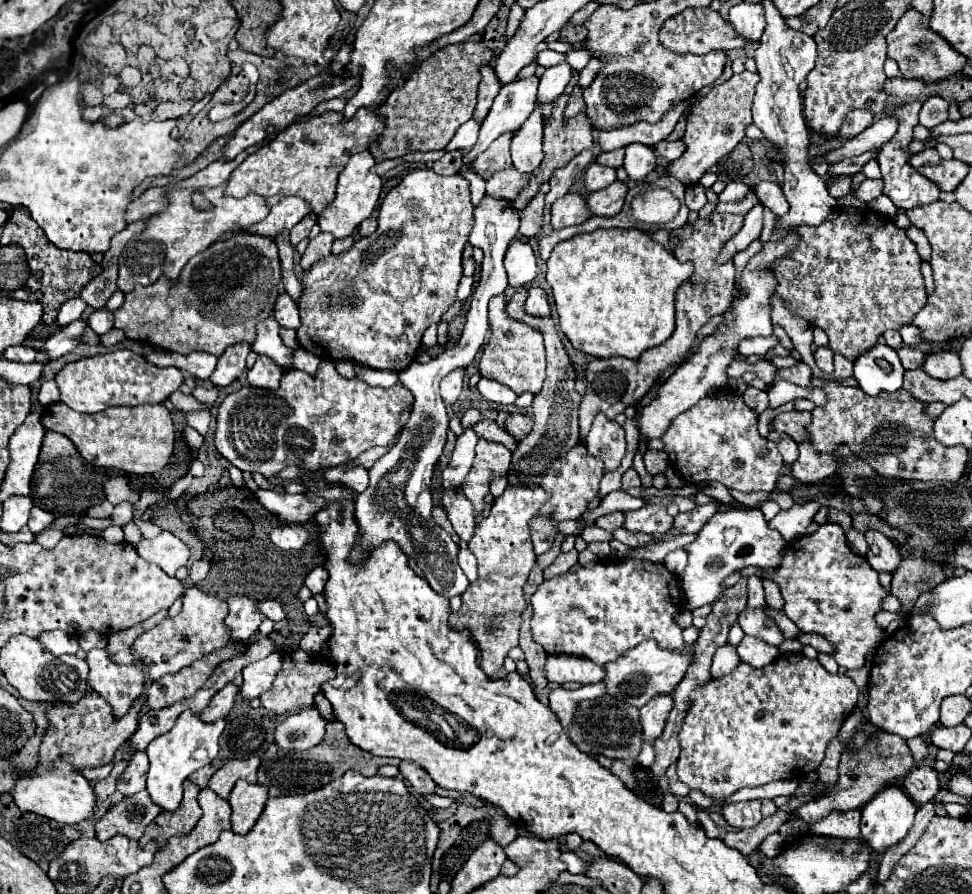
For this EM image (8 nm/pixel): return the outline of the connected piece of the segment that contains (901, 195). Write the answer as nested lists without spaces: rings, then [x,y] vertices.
[[[905,102],[901,106],[895,106],[893,108],[893,116],[897,116],[899,120],[899,128],[897,128],[897,134],[885,142],[885,146],[881,146],[879,150],[879,166],[881,166],[881,172],[883,172],[883,182],[885,182],[885,188],[883,188],[883,194],[889,196],[893,200],[893,204],[901,210],[911,210],[911,208],[917,208],[917,206],[923,206],[927,202],[935,202],[939,200],[939,186],[931,180],[927,180],[923,174],[919,174],[911,164],[911,152],[909,152],[909,144],[913,140],[913,128],[917,126],[917,114],[921,110],[921,102]]]

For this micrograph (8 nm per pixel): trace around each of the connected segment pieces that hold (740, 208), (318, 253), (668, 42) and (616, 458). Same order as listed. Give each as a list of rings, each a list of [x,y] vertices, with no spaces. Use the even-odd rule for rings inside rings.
[[[751,190],[751,192],[747,192],[747,196],[745,196],[743,200],[739,200],[739,202],[717,204],[715,212],[721,212],[721,214],[741,214],[741,216],[745,216],[755,204],[757,204],[757,196],[755,196],[755,192]]]
[[[319,232],[315,238],[309,240],[309,246],[305,250],[305,254],[301,256],[301,268],[309,270],[317,260],[325,258],[331,254],[331,244],[333,244],[333,236],[331,234],[323,234]]]
[[[689,8],[671,20],[665,22],[665,26],[659,32],[661,44],[673,52],[685,54],[707,54],[709,50],[731,50],[731,48],[743,48],[749,40],[741,38],[729,22],[721,18],[719,12],[713,12],[711,8]]]
[[[597,414],[585,436],[585,448],[591,456],[599,456],[605,462],[605,470],[617,470],[627,448],[625,432],[615,420]]]

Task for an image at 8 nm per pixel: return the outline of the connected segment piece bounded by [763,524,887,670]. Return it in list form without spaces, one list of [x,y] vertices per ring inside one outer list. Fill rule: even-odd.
[[[839,524],[819,526],[815,534],[805,536],[797,544],[793,544],[783,554],[781,562],[783,564],[777,566],[777,570],[767,570],[763,572],[763,576],[779,586],[781,596],[785,600],[783,612],[787,614],[787,618],[793,620],[801,632],[821,634],[831,644],[835,644],[837,646],[835,660],[839,666],[845,666],[847,670],[861,668],[865,664],[867,652],[883,640],[883,630],[875,624],[875,614],[881,610],[881,602],[887,596],[885,588],[879,584],[879,574],[871,570],[863,556],[857,556],[849,550],[843,528]]]

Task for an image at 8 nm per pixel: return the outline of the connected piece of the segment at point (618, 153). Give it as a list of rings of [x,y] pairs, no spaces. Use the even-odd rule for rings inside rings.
[[[619,148],[619,150],[609,150],[609,152],[599,152],[595,162],[601,166],[619,168],[619,166],[623,166],[623,150]]]

